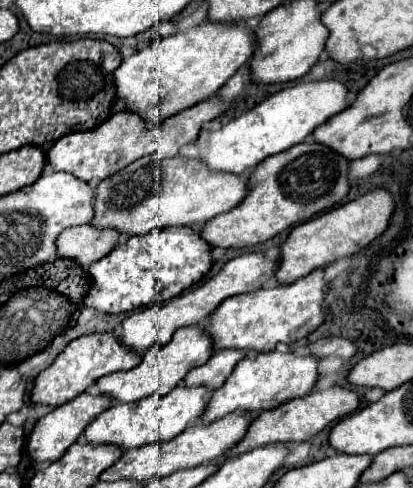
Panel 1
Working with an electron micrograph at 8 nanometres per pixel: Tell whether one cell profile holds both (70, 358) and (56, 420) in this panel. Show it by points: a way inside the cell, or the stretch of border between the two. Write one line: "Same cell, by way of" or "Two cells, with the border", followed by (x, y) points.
Two cells, with the border (56, 407), (61, 406), (62, 404), (66, 404), (66, 402), (74, 400), (76, 396), (83, 394), (87, 390), (90, 390)

